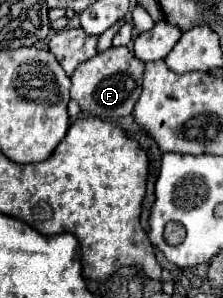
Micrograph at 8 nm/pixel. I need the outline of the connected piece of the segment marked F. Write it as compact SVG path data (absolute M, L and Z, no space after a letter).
M109 47L107 51L97 53L75 69L71 75L71 99L79 103L81 111L93 117L107 121L127 117L133 113L133 107L141 95L143 67L145 63L139 61L127 47Z

